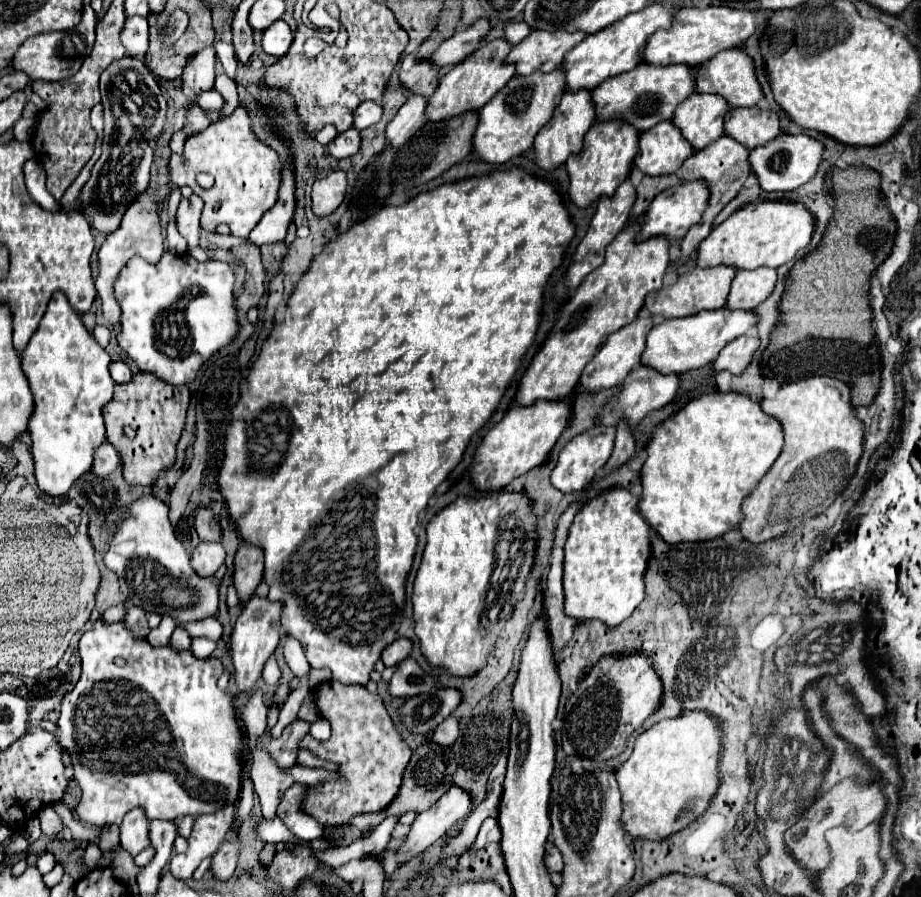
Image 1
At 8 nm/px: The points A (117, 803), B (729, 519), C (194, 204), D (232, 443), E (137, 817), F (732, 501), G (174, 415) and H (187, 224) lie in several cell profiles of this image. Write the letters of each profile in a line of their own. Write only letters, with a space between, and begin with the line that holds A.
A
B F
C H
D
E
G

